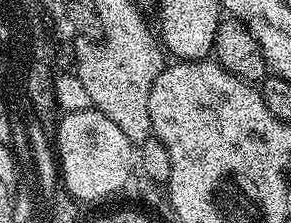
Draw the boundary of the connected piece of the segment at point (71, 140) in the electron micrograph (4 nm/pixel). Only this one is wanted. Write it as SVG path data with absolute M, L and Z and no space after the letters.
M97 109L82 110L72 114L64 113L57 122L58 130L53 135L57 143L57 161L63 179L63 185L72 198L83 202L95 202L98 198L107 198L115 194L123 185L130 183L133 178L133 145L125 133Z

